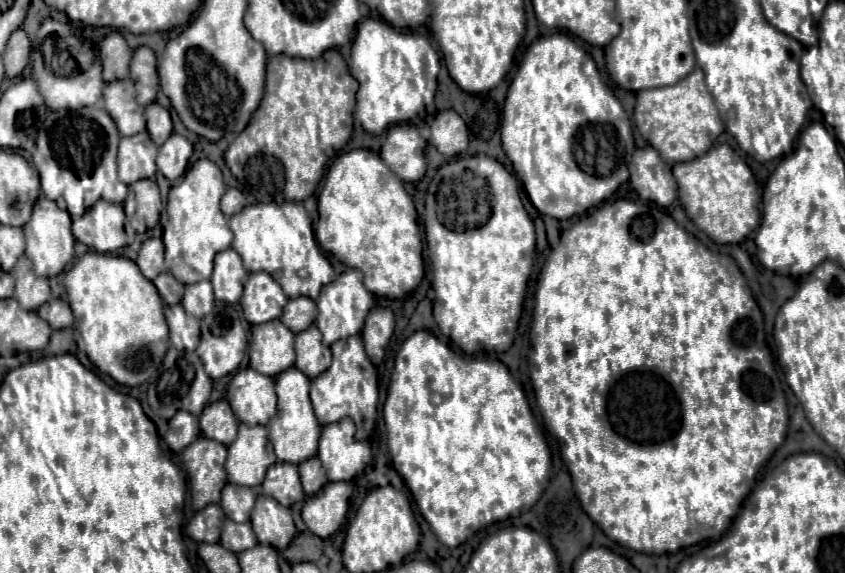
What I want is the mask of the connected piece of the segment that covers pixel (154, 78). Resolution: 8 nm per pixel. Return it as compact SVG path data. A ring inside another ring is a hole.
M140 46L134 50L130 78L136 84L136 100L140 106L148 106L154 102L158 92L158 74L156 74L156 56L148 46Z

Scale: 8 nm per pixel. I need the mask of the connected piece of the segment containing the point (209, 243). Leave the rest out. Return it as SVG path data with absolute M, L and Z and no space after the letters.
M202 158L192 164L184 180L170 188L168 194L168 226L164 228L166 268L182 284L196 284L212 276L214 256L220 250L228 250L232 244L232 230L228 230L228 218L220 210L220 198L226 192L226 184L220 168Z

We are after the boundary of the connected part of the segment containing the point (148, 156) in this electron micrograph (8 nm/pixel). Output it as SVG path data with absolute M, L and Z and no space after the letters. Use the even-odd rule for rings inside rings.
M146 132L132 138L122 138L118 148L118 176L124 184L132 184L142 178L154 178L156 174L158 146Z

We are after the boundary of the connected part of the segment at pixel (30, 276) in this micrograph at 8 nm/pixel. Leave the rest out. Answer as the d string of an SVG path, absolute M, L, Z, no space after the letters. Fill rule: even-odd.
M22 256L14 270L12 276L16 278L16 294L14 298L20 302L24 310L36 310L50 298L50 286L46 278L40 278L32 270L32 262L28 262L26 256Z

